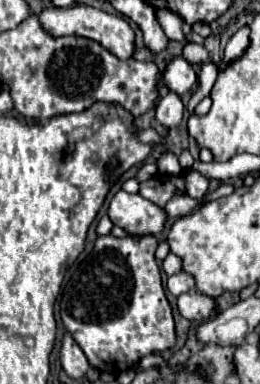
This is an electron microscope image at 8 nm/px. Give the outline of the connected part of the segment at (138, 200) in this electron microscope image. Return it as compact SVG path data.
M118 191L110 203L108 217L114 225L122 227L128 235L144 237L158 235L166 227L166 211L152 201L146 201L142 195L132 195L126 191Z

